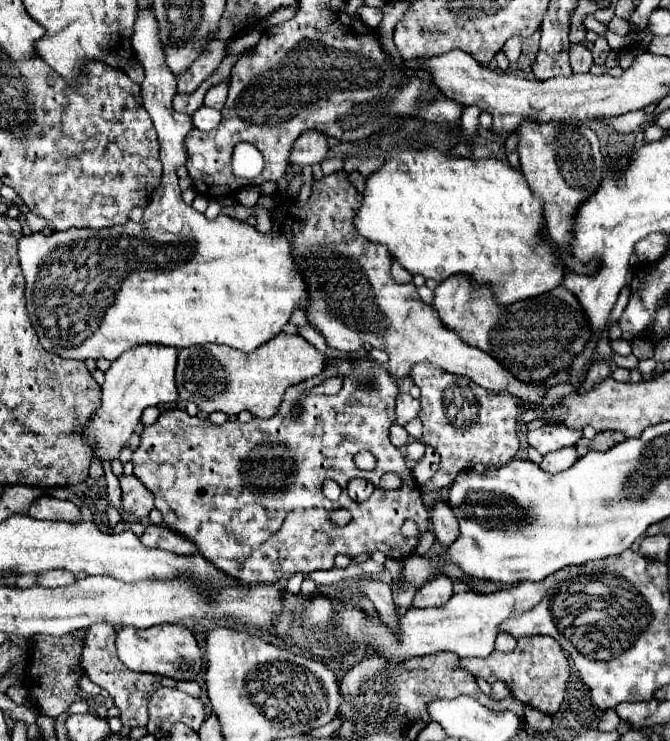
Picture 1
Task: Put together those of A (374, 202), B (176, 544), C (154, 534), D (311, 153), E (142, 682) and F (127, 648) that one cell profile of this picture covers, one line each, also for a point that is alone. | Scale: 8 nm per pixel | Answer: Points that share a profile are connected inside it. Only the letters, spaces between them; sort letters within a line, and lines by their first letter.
A
B C
D
E
F

